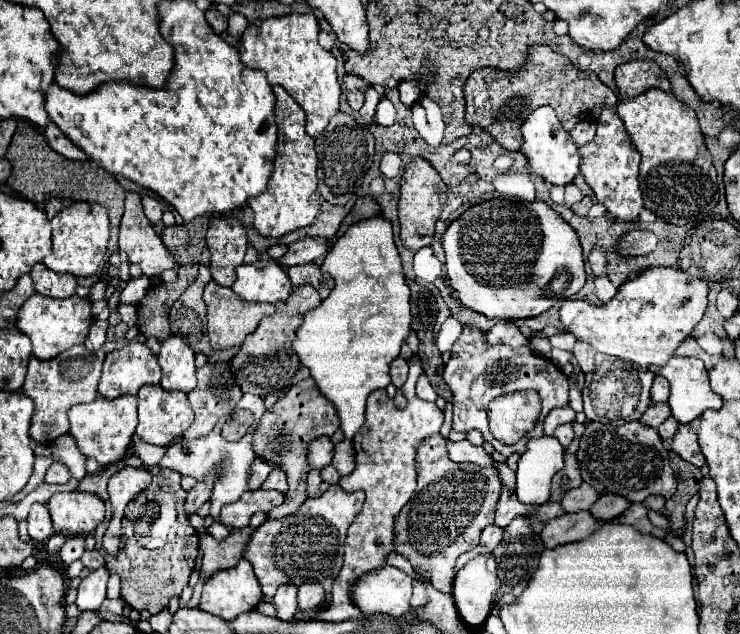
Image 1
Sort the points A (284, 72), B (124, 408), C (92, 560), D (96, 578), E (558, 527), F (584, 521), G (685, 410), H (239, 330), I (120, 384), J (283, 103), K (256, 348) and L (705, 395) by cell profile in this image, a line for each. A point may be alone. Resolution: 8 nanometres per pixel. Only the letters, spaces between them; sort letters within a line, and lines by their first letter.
A
B
C
D
E F
G L
H
I
J
K

